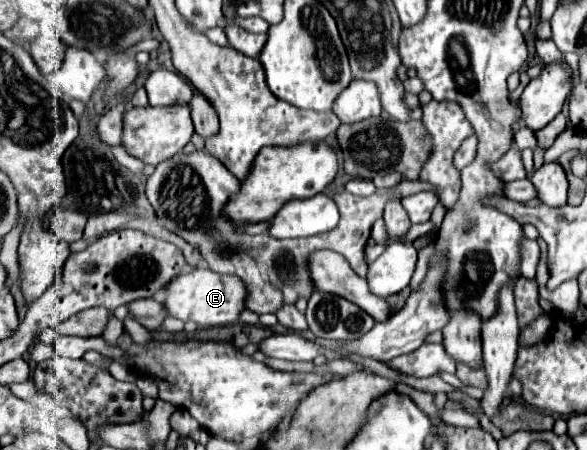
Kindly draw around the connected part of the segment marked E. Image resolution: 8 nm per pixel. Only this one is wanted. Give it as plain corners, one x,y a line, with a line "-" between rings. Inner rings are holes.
195,268
187,274
177,276
169,284
169,292
163,304
169,316
175,316
183,322
193,320
199,326
225,326
239,320
241,312
245,310
245,300
247,300
247,286
239,276
217,274
209,268

